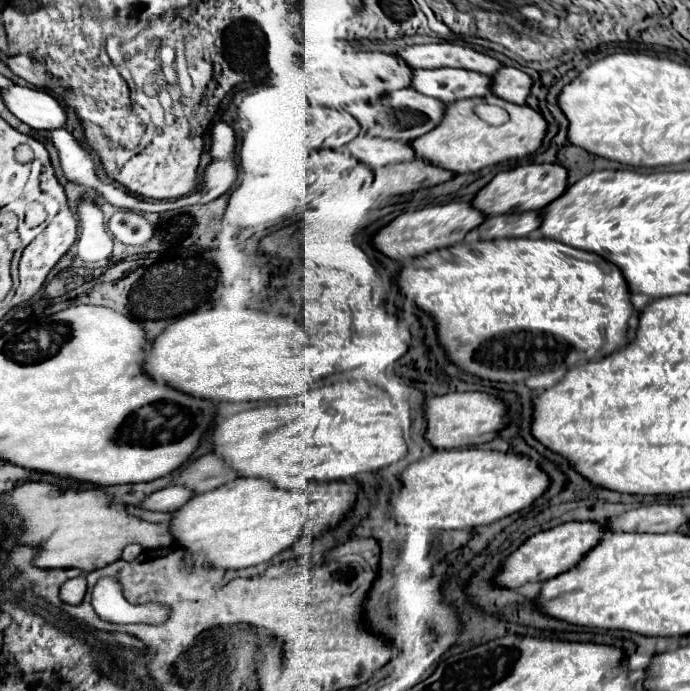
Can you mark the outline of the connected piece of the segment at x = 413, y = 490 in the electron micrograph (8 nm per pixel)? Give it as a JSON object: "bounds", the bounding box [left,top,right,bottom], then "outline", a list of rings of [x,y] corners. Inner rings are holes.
{"bounds":[391,448,551,530],"outline":[[[459,448],[437,450],[429,458],[411,464],[403,474],[403,488],[391,500],[391,516],[403,524],[431,524],[439,530],[477,528],[529,508],[551,486],[547,472],[523,454]],[[479,450],[479,452],[461,452]]]}

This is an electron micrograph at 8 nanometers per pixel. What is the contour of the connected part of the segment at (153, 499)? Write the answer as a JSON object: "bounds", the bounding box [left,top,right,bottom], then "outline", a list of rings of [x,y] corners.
{"bounds":[143,486,193,512],"outline":[[[167,486],[159,492],[153,492],[149,498],[145,498],[143,508],[145,510],[157,510],[157,512],[175,512],[183,504],[187,504],[193,498],[193,492],[189,488],[179,486]]]}

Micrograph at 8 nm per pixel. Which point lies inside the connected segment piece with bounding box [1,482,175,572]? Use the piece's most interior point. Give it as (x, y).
(83, 528)

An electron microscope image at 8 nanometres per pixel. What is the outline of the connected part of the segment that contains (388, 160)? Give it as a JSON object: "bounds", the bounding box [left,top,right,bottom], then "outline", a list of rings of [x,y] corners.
{"bounds":[345,136,415,166],"outline":[[[357,136],[353,142],[345,146],[345,150],[369,166],[387,166],[415,158],[411,142],[381,140],[375,136]]]}

